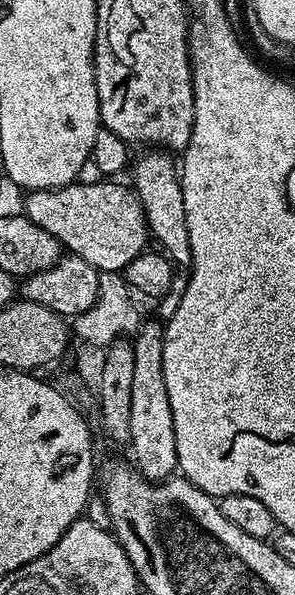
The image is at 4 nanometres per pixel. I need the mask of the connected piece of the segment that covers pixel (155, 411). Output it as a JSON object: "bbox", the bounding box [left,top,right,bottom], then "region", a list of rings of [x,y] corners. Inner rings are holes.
{"bbox":[129,323,177,481],"region":[[[147,323],[135,331],[133,349],[133,393],[130,399],[131,416],[129,450],[135,454],[134,466],[138,467],[146,479],[162,481],[176,474],[177,441],[173,433],[173,409],[169,409],[169,392],[165,390],[165,365],[163,364],[164,324]]]}

